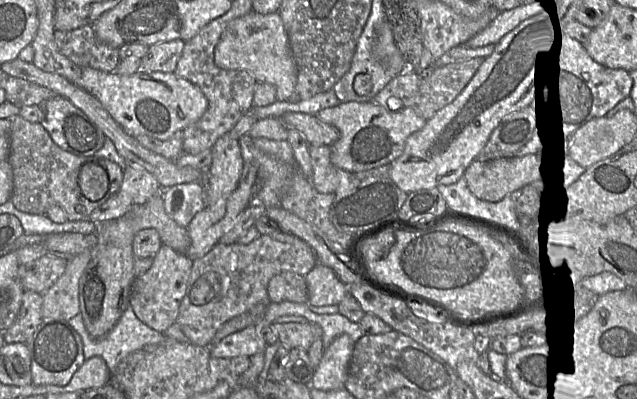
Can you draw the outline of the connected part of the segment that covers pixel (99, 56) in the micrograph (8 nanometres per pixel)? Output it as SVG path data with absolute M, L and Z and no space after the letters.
M93 25L71 31L54 31L59 51L79 67L90 67L104 72L114 72L120 58L119 50L101 42Z

